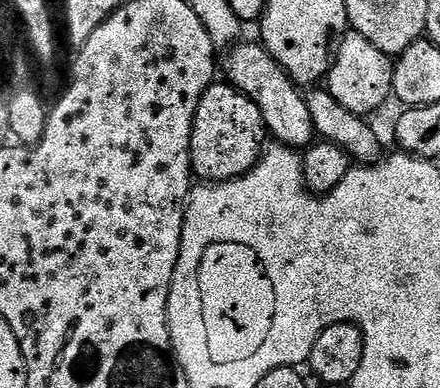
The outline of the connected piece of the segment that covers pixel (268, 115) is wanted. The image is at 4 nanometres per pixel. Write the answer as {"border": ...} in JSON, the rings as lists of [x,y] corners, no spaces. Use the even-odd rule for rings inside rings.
{"border":[[[236,43],[234,46],[226,49],[225,55],[221,60],[221,72],[225,75],[226,83],[232,84],[241,94],[245,94],[245,98],[249,98],[257,106],[257,110],[261,110],[261,118],[265,122],[268,133],[278,143],[286,144],[289,148],[303,150],[308,147],[316,139],[315,127],[309,118],[309,106],[307,105],[304,93],[288,78],[285,70],[278,64],[274,58],[269,55],[262,43],[243,44]]]}

